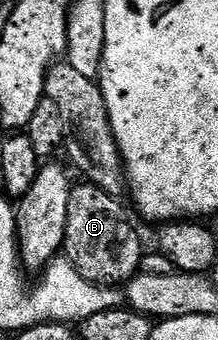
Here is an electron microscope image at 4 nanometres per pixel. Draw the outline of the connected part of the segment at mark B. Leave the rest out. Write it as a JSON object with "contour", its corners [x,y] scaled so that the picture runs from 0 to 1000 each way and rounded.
{"contour":[[[413,532],[358,535],[326,568],[326,591],[307,591],[289,738],[404,832],[550,847],[647,797],[647,703],[624,674],[573,647],[555,594],[550,582],[500,574]]]}

